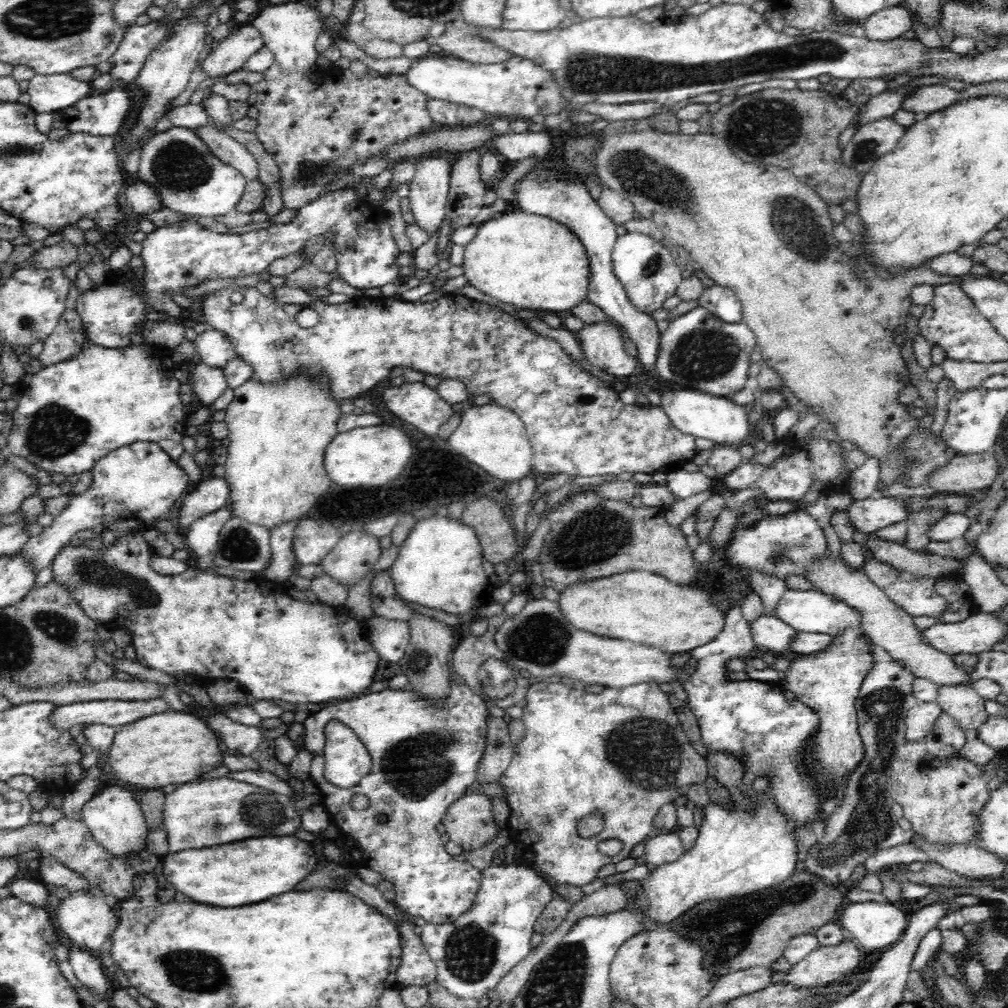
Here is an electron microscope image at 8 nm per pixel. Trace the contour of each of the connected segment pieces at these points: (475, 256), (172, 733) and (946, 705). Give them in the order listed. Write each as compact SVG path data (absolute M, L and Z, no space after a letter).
M508 212L484 221L478 226L476 236L466 244L461 265L468 285L517 309L564 312L586 301L590 292L590 257L581 239L560 222L537 214Z
M166 711L116 728L109 751L98 753L97 766L103 785L127 782L137 792L162 789L167 784L181 785L200 778L222 762L216 734L190 713Z
M972 685L940 686L935 701L969 734L982 727L990 716L984 709L985 700Z

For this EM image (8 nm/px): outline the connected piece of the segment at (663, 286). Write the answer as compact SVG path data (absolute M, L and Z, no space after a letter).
M628 231L616 239L611 261L613 271L625 288L630 304L640 313L652 313L663 309L664 302L676 294L677 286L683 279L682 267L661 242L652 235Z

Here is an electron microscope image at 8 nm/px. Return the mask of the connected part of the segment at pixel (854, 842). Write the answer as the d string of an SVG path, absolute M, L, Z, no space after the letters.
M872 645L872 657L874 666L864 677L854 701L864 758L844 777L844 798L834 814L824 822L824 834L818 836L803 860L804 870L819 875L828 885L848 883L856 866L863 864L866 858L880 849L906 844L913 835L911 830L906 832L898 825L898 817L892 813L895 801L892 799L889 766L896 750L907 741L907 710L917 703L912 694L915 677L898 665L880 645Z

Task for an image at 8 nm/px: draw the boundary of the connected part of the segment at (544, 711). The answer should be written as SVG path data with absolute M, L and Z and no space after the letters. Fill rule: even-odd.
M541 681L529 685L526 693L525 700L526 706L523 706L523 713L521 719L524 721L525 733L524 738L514 745L514 754L512 755L508 768L497 778L497 783L501 784L506 793L506 802L509 808L509 824L508 829L512 833L512 840L521 843L526 849L535 852L534 866L542 874L547 874L550 881L556 884L569 884L570 886L584 886L584 884L596 880L598 870L606 864L616 864L630 856L633 856L635 849L644 844L650 836L655 833L654 818L656 812L660 810L661 806L666 803L672 803L676 797L679 796L678 788L682 786L690 786L691 784L702 784L708 776L708 762L706 757L698 754L692 747L691 741L684 730L682 725L676 718L676 713L670 702L668 701L667 692L658 683L643 682L624 688L605 687L602 692L598 694L588 693L584 690L570 688L561 682L547 682ZM599 812L605 820L602 830L598 831L592 838L584 838L583 835L577 833L578 822L582 817L588 814ZM610 838L617 838L622 842L623 849L615 856L606 856L598 851L598 842L602 840L610 840Z

